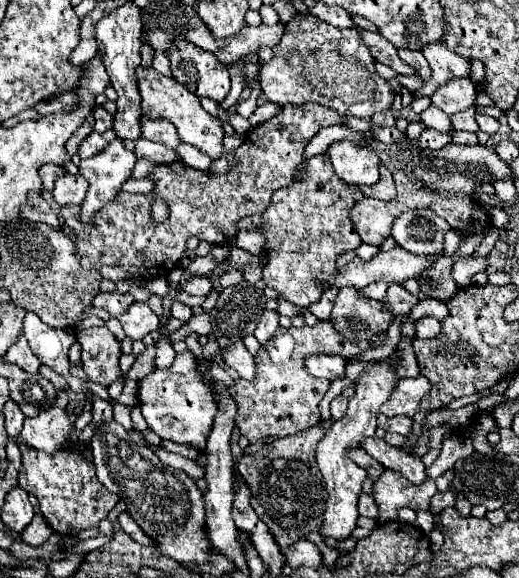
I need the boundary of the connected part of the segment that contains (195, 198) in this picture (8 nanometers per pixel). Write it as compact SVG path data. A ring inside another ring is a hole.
M285 105L281 113L277 113L275 117L271 117L269 121L253 127L245 139L243 145L235 151L235 155L239 157L241 165L231 167L227 175L215 175L211 171L199 171L193 169L189 165L185 165L183 161L175 161L173 165L157 165L155 173L149 175L155 181L155 189L151 191L151 195L133 195L133 193L119 193L111 203L107 203L97 215L95 215L95 223L97 227L85 225L79 221L77 213L81 205L71 205L71 207L61 207L61 215L65 225L69 225L71 229L77 231L77 253L81 255L81 265L85 269L101 269L103 265L111 265L111 267L123 267L125 271L129 271L135 277L167 277L171 273L171 267L175 269L175 265L179 263L179 259L185 253L185 243L191 235L205 239L213 245L221 245L223 241L229 243L235 239L237 229L235 223L247 215L255 215L255 213L263 213L271 201L271 195L281 189L287 187L293 181L293 173L297 163L301 163L303 159L303 149L309 143L309 139L321 129L321 127L329 127L329 125L341 125L343 117L333 113L333 109L323 107L323 105L303 105L301 109L297 107L289 107ZM153 197L165 197L165 201L169 203L169 219L161 225L155 225L151 221L151 203Z

